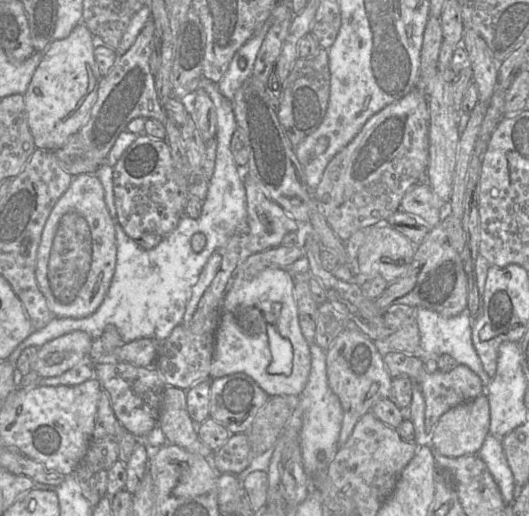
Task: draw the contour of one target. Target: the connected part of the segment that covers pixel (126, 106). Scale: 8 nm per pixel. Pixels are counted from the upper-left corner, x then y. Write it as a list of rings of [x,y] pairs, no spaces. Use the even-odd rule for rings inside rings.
[[[150,17],[134,44],[127,52],[117,57],[108,74],[100,80],[98,95],[91,108],[90,117],[78,132],[87,157],[96,163],[105,161],[118,135],[126,130],[131,120],[138,117],[152,118],[163,125],[167,121],[149,65],[154,35],[155,25]]]

